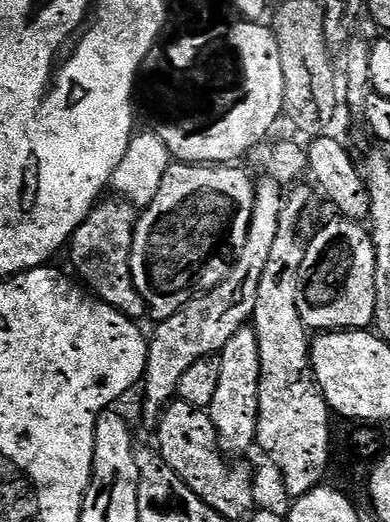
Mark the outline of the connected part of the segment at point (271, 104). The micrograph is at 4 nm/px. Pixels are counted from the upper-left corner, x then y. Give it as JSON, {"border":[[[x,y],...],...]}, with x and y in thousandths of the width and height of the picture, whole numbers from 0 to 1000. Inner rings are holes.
{"border":[[[631,36],[605,38],[613,56],[603,56],[603,86],[613,86],[613,102],[623,102],[623,132],[633,132],[633,193],[582,224],[582,232],[562,232],[541,255],[469,255],[469,247],[418,247],[413,274],[438,291],[451,310],[474,316],[579,316],[631,303],[633,293],[654,278],[687,268],[695,245],[728,222],[726,192],[731,190],[731,144],[721,144],[721,98],[710,98],[710,75],[682,46]]]}

